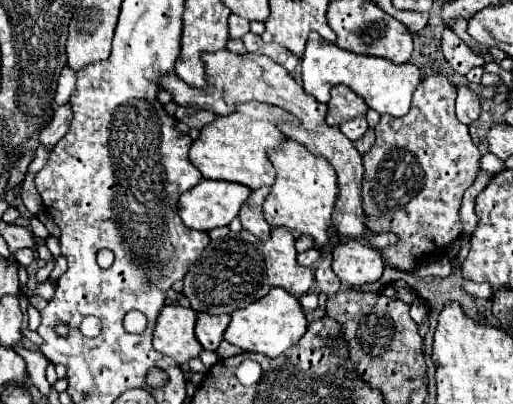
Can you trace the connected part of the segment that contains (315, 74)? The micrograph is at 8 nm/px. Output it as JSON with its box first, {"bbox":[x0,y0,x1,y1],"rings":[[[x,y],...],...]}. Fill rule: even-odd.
{"bbox":[302,41,420,117],"rings":[[[306,41],[306,49],[302,55],[302,81],[304,81],[304,91],[316,97],[318,103],[328,103],[330,99],[330,89],[334,85],[344,83],[352,91],[356,91],[368,107],[376,109],[380,115],[388,113],[392,117],[402,117],[408,113],[410,103],[412,103],[412,93],[416,85],[420,83],[420,69],[404,63],[404,65],[394,65],[388,59],[382,57],[366,57],[366,55],[356,55],[346,49],[336,47],[334,43],[328,41]]]}

